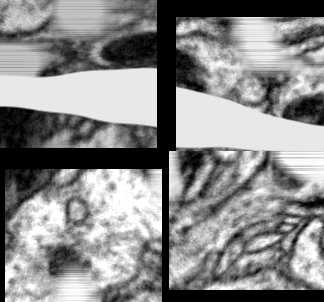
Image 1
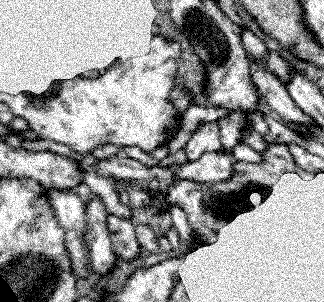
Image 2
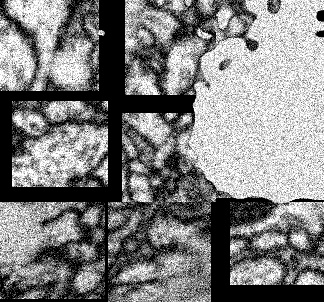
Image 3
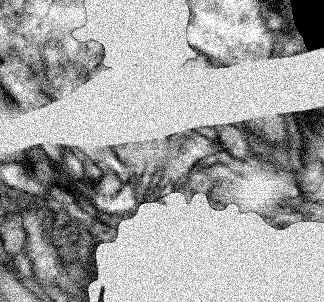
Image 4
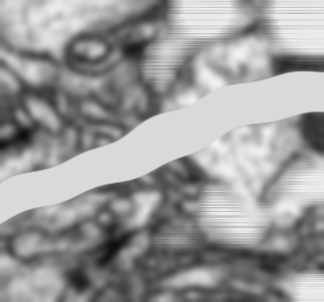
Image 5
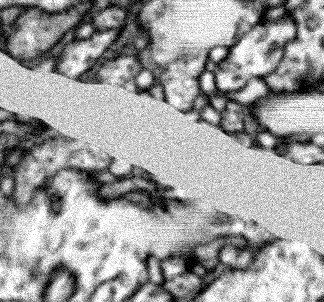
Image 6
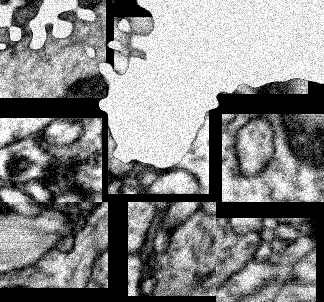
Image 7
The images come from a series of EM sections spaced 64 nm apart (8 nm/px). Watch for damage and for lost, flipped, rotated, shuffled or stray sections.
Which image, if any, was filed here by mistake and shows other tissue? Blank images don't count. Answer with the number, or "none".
none

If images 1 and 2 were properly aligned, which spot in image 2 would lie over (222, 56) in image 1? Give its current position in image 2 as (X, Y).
(244, 86)

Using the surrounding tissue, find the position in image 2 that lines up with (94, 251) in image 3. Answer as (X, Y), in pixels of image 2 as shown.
(289, 142)

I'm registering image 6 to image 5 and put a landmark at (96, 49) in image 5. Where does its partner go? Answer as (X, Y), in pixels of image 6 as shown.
(228, 257)

